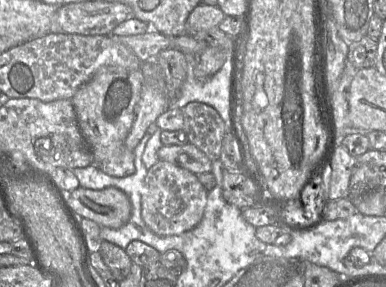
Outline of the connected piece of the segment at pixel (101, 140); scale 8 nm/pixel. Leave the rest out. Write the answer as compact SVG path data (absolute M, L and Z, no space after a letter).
M104 68L71 98L79 128L92 152L93 164L107 175L121 178L135 172L134 153L126 147L125 140L134 121L134 110L141 91L140 70Z

